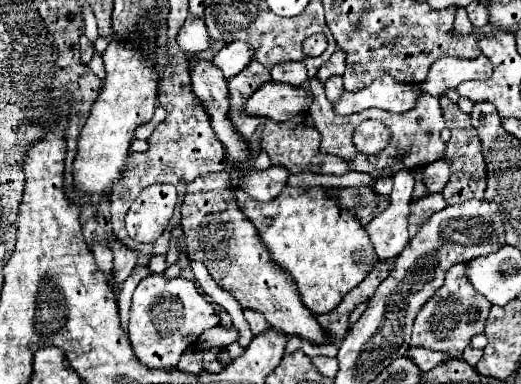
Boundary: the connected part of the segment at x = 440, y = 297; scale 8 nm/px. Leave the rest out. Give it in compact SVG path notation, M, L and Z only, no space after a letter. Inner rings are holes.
M463 264L451 266L451 270L447 270L447 274L445 274L443 286L439 290L435 290L433 298L429 298L421 306L419 316L415 318L411 348L421 346L421 348L445 352L451 358L459 358L463 354L465 346L469 344L469 340L475 334L483 332L489 308L491 308L491 302L487 298L483 298L481 294L477 294L473 290L473 286L469 284L469 280L465 276L465 266ZM473 312L477 312L477 318L473 318Z

